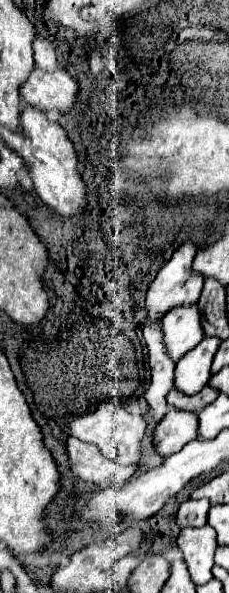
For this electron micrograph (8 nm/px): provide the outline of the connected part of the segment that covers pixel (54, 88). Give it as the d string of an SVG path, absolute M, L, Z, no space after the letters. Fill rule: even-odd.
M35 69L27 85L21 87L21 97L27 105L41 111L55 109L59 113L69 113L75 107L77 93L79 83L63 69L57 69L53 73L43 73L41 69Z

